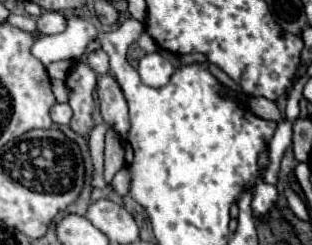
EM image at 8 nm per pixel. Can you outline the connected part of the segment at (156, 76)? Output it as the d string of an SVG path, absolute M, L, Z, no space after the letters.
M159 52L147 54L139 60L139 76L143 80L143 84L153 86L153 88L161 88L169 82L171 74L175 72L175 66Z

